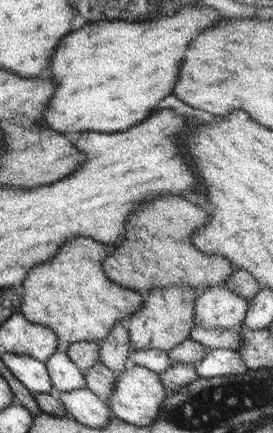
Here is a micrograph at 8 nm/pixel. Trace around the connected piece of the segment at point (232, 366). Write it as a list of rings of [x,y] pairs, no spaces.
[[[209,349],[201,362],[195,365],[199,378],[241,375],[247,370],[248,367],[238,350],[230,349]]]

